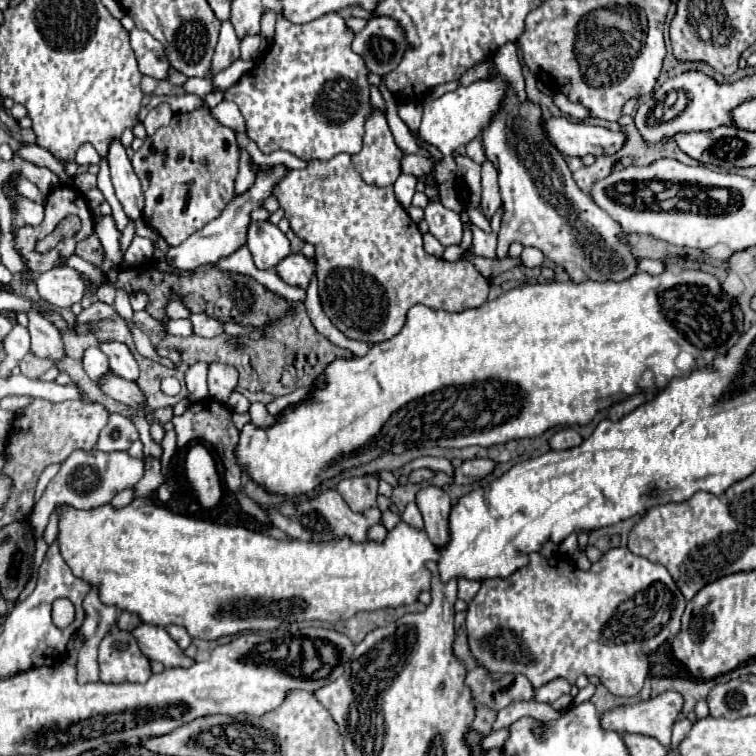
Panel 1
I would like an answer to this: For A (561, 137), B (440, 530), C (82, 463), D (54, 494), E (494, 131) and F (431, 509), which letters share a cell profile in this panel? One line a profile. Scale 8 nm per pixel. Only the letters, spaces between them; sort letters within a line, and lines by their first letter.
A
B F
C D
E

